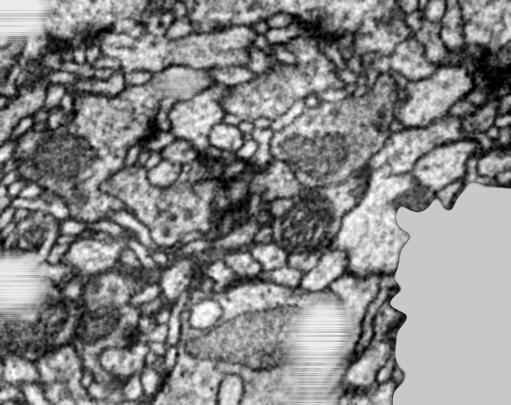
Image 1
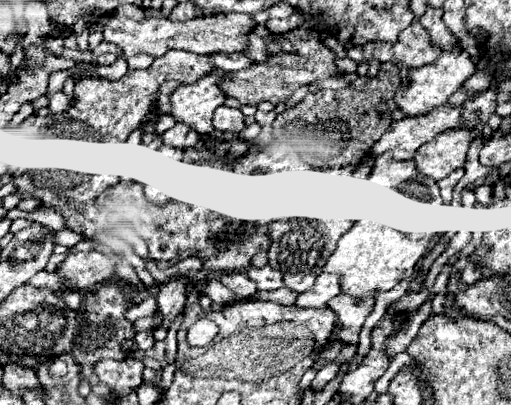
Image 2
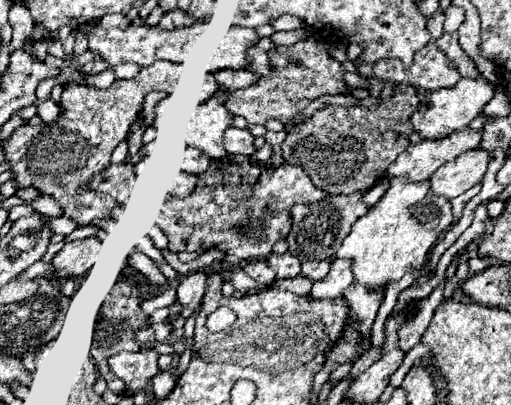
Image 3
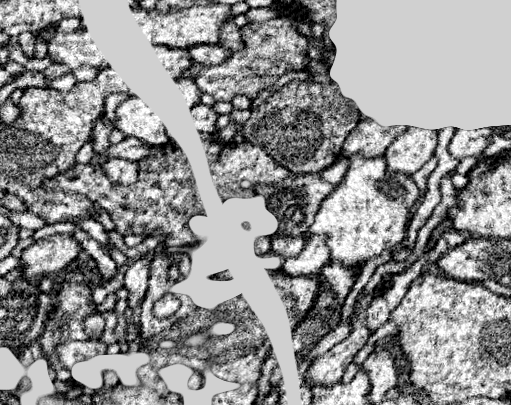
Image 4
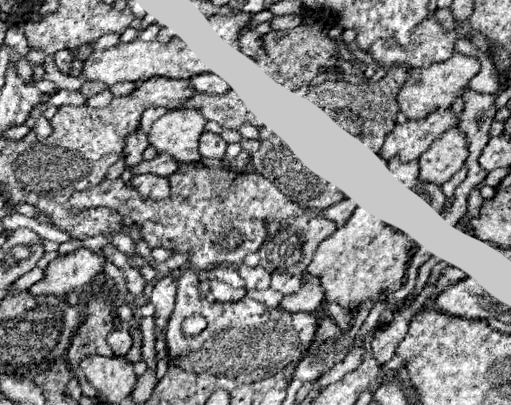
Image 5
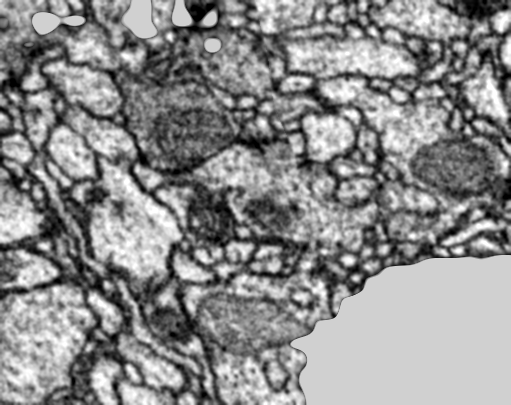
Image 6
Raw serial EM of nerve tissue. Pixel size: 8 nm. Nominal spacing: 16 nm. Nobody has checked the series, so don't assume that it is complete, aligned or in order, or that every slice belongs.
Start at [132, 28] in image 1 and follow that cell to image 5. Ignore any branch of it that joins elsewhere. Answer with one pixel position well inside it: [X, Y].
[109, 40]

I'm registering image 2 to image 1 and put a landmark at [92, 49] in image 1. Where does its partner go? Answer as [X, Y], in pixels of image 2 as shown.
[95, 35]

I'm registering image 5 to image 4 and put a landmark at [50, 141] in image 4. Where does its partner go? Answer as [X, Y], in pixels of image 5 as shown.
[83, 157]

